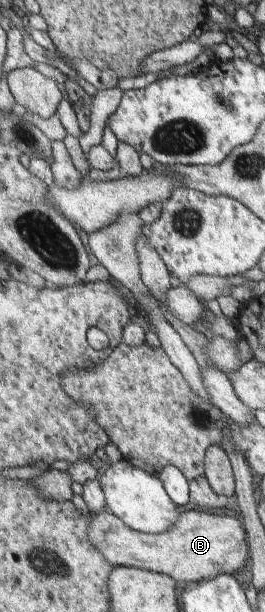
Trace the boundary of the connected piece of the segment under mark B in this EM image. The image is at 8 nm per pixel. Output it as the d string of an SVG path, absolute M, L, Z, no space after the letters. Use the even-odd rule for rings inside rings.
M109 510L95 514L90 520L90 542L116 567L136 567L160 572L180 584L200 582L217 574L243 575L244 562L249 557L246 532L240 518L188 510L178 514L178 520L161 533L146 533L130 528L122 518Z

